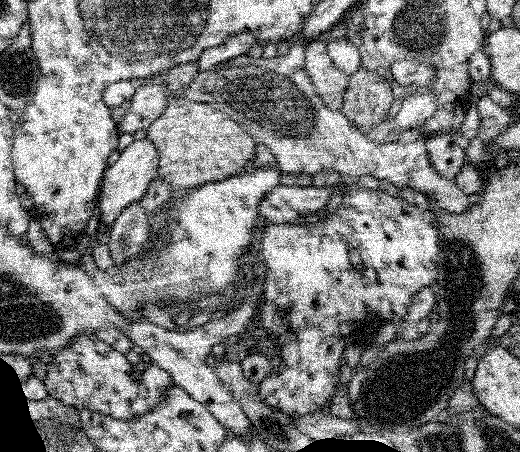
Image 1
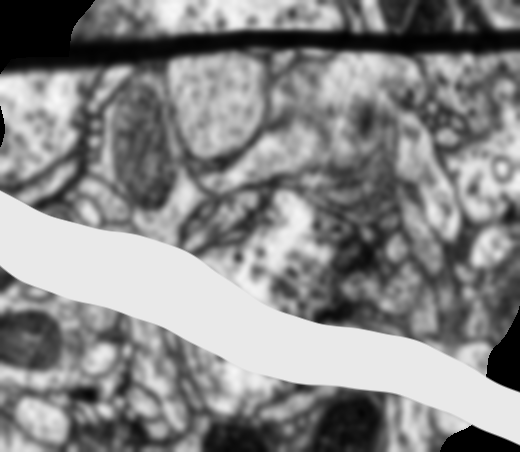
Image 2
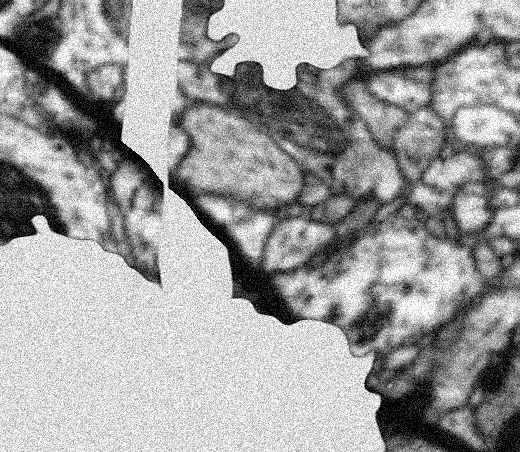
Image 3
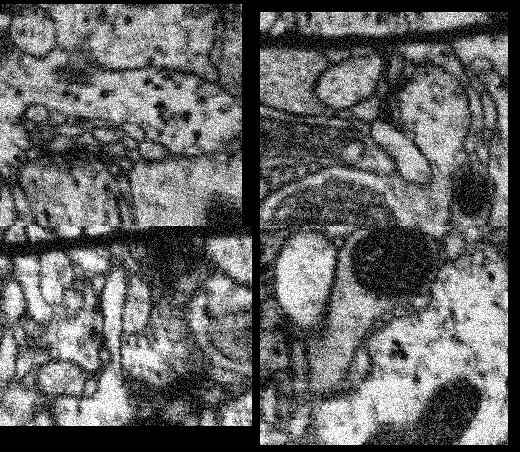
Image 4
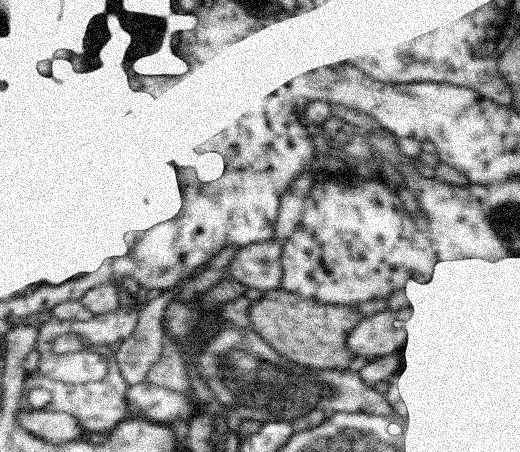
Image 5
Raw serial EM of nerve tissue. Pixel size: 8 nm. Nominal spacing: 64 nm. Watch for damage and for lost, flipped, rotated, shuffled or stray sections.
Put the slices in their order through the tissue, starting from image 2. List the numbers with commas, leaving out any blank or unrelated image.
2, 1, 3, 5, 4

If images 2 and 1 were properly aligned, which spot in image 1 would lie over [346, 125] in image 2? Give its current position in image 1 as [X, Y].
[185, 282]

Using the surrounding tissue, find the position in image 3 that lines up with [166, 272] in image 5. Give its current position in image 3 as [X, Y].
[394, 230]

